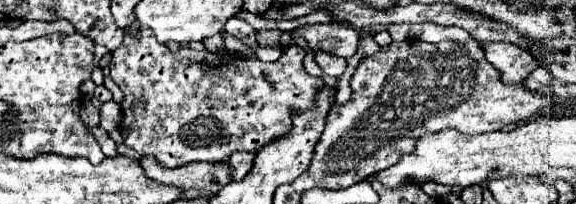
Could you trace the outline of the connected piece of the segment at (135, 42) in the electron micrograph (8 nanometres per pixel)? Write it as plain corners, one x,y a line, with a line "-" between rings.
142,28
138,32
138,36
130,38
130,36
124,36
124,42
120,48
116,48
112,52
112,60
110,60
110,78
120,86
120,90
124,92
124,100
122,100
122,114
124,114
124,120
120,124
120,132
124,136
124,144
134,148
140,156
156,156
160,164
168,166
168,168
178,168
178,166
184,166
184,164
190,164
190,162
224,162
226,158
230,158
234,152
260,152
268,142
274,142
276,138
282,138
284,134
288,134
288,130
292,128
292,114
294,112
304,112
304,110
310,110
314,104
316,104
316,94
320,88
324,88
324,80
318,78
318,76
310,76
304,68
304,56
306,52
296,46
296,44
290,44
284,48
282,56
276,60
276,62
260,62
258,58
234,58
234,56
228,56
228,54
214,54
214,52
196,52
192,48
180,48
178,52
170,52
168,46
156,42
152,30
148,28

